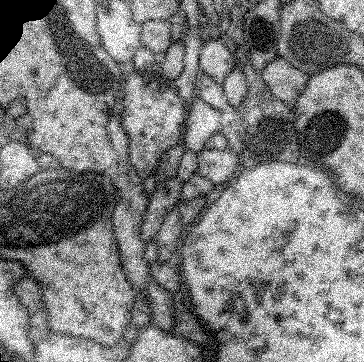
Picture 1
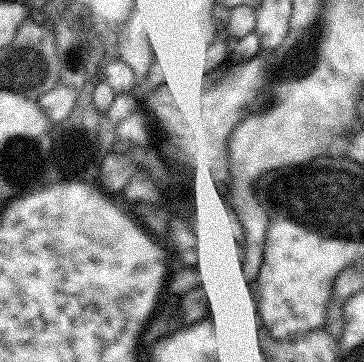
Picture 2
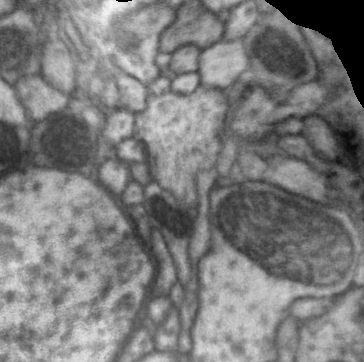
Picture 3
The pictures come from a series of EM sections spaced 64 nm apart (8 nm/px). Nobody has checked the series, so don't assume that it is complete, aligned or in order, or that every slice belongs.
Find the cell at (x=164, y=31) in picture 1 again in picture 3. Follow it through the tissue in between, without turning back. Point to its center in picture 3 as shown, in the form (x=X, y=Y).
(x=185, y=59)

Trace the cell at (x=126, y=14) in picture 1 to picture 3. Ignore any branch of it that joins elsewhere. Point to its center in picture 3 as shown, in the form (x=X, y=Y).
(x=223, y=66)

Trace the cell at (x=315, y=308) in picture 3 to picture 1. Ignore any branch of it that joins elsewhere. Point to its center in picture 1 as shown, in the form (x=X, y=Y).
(x=27, y=291)

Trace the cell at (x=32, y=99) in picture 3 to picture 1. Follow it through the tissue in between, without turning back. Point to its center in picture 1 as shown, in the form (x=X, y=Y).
(x=284, y=83)

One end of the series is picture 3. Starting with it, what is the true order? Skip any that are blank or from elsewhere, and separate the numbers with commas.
3, 2, 1

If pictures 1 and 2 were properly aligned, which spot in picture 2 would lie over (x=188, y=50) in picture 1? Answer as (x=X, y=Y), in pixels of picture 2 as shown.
(x=142, y=63)

